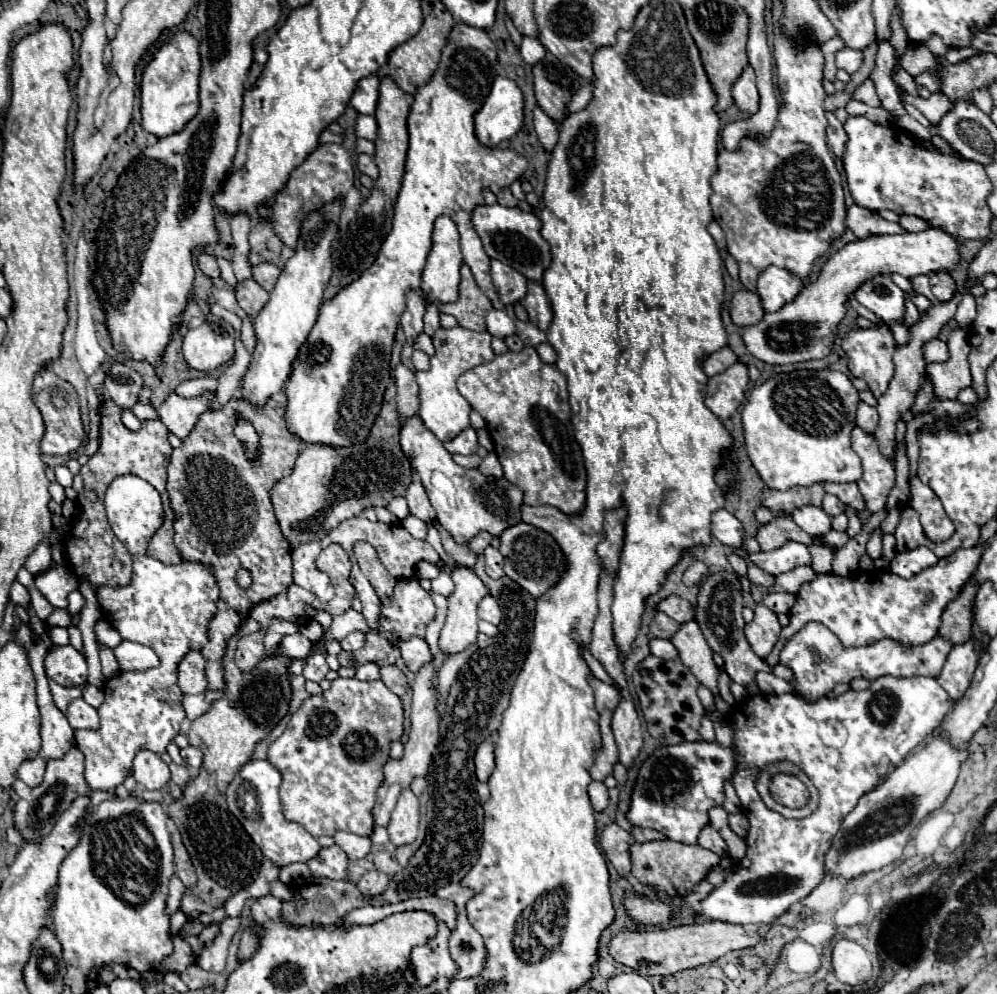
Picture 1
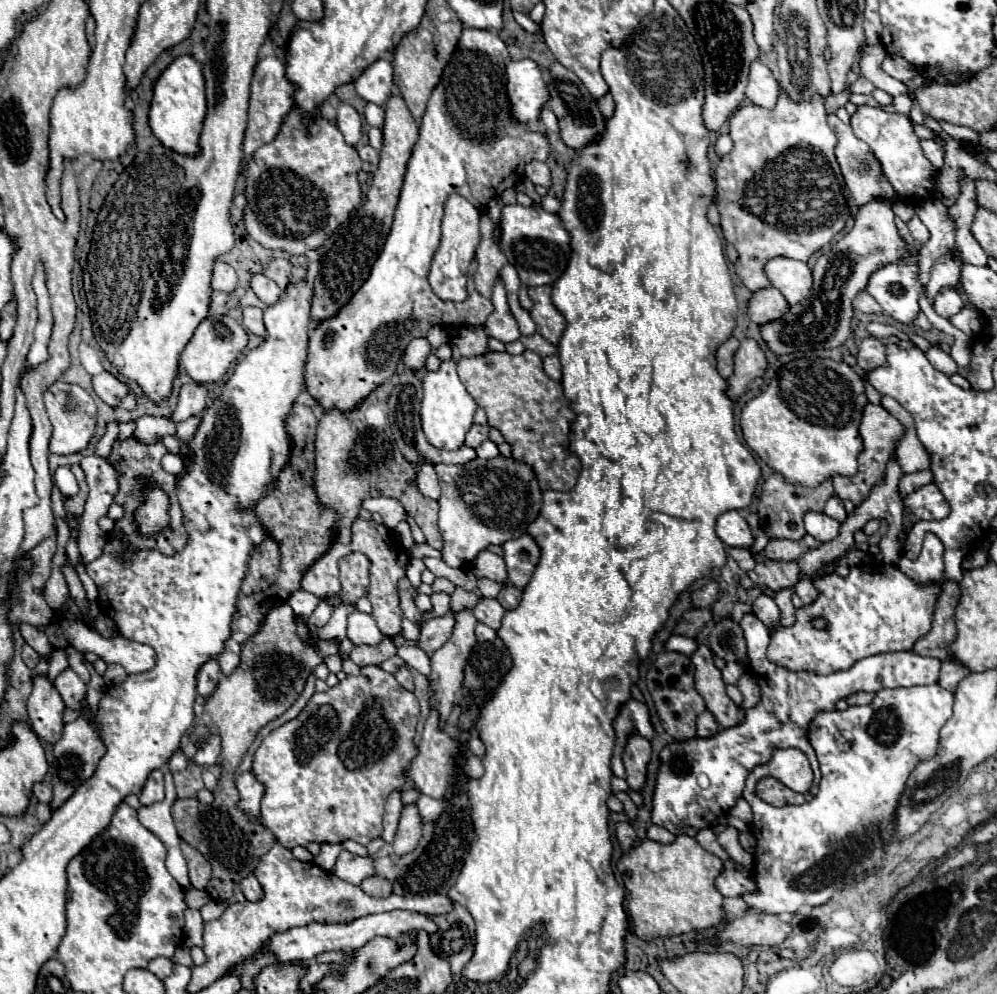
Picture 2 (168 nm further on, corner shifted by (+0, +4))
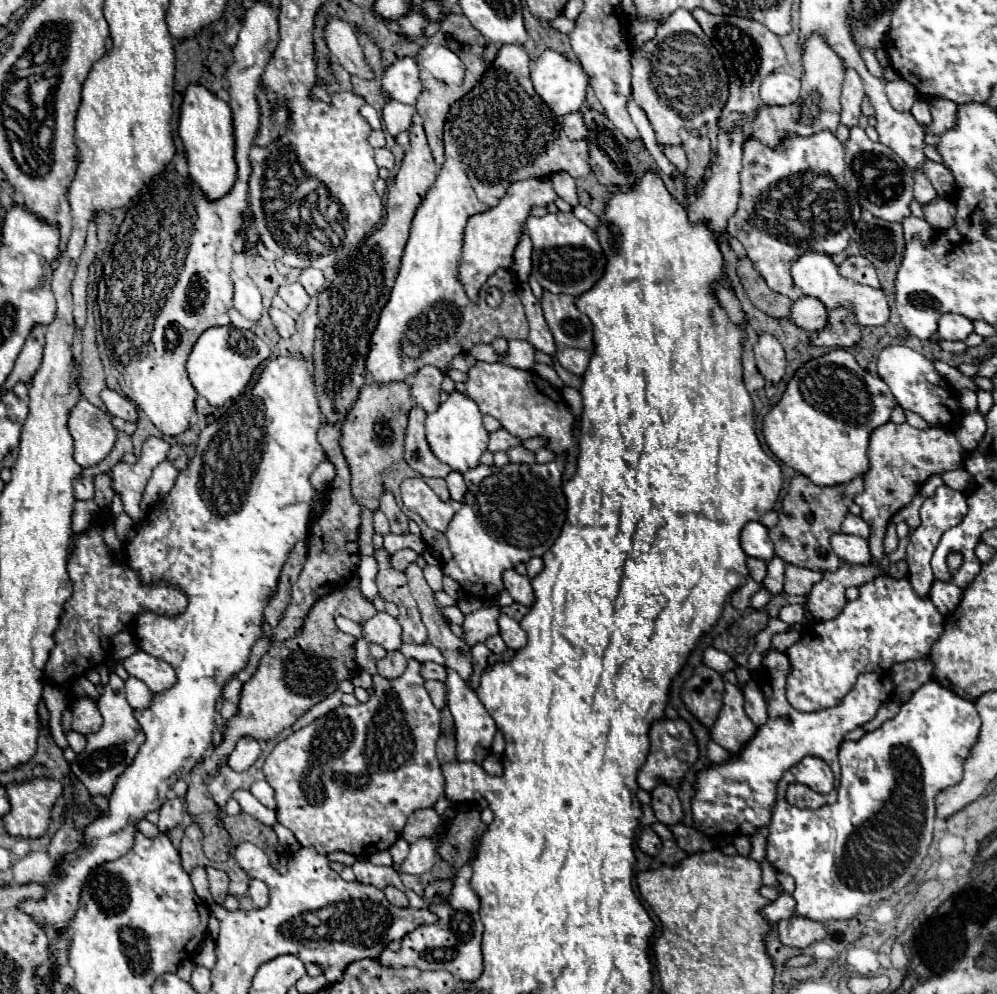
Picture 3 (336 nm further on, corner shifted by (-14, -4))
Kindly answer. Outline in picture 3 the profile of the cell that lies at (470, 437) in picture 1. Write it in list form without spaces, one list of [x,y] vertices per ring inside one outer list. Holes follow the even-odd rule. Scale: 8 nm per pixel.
[[[504,428],[496,430],[490,434],[490,444],[488,444],[488,450],[490,452],[506,452],[508,448],[512,446],[518,446],[520,440],[516,436],[512,436],[510,432],[506,432]]]

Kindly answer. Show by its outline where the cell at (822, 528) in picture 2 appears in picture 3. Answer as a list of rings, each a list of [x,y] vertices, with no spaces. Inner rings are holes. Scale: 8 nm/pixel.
[[[834,534],[832,548],[842,562],[848,564],[868,564],[870,562],[870,548],[866,538],[856,538],[852,534]]]

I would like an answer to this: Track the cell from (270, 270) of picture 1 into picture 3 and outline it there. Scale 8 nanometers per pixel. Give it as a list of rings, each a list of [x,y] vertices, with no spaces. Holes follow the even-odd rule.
[[[306,268],[306,270],[302,270],[302,274],[300,274],[300,284],[306,288],[306,292],[308,292],[310,296],[316,296],[316,294],[320,294],[320,292],[324,290],[324,286],[326,286],[326,276],[324,276],[322,270]]]

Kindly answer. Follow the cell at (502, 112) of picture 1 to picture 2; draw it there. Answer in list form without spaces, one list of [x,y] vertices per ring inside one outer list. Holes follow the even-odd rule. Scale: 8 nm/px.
[[[516,60],[506,66],[506,94],[510,116],[516,122],[532,122],[548,102],[548,88],[540,68],[532,60]]]

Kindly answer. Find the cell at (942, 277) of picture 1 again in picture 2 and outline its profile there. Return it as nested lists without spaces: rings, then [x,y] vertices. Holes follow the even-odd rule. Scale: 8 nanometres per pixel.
[[[942,288],[938,292],[938,296],[934,298],[934,310],[944,318],[950,318],[952,314],[960,312],[962,306],[964,306],[964,302],[962,302],[960,294],[952,288]]]

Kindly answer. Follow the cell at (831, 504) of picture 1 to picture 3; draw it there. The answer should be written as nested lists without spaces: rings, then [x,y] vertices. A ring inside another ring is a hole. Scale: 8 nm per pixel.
[[[848,514],[842,522],[842,532],[844,534],[854,534],[854,536],[862,536],[862,538],[868,538],[870,536],[870,526],[860,518],[860,516],[854,516],[854,514]]]

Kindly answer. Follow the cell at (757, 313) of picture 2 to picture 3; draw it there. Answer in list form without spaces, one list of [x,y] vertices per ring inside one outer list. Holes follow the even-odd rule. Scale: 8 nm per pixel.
[[[804,296],[794,302],[790,320],[806,330],[816,332],[828,326],[828,308],[818,298]]]

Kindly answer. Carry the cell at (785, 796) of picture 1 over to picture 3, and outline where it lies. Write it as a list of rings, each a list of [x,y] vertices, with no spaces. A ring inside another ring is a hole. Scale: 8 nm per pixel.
[[[928,682],[924,684],[920,690],[914,692],[914,696],[900,706],[900,712],[896,718],[888,720],[882,724],[882,728],[878,728],[876,732],[868,732],[864,734],[858,742],[842,742],[842,746],[839,748],[838,759],[841,768],[840,785],[838,788],[838,800],[834,804],[826,804],[826,806],[820,806],[816,810],[802,810],[802,808],[796,808],[792,804],[788,804],[786,800],[787,787],[794,784],[804,784],[808,788],[812,788],[814,792],[818,794],[828,794],[832,788],[834,788],[834,776],[832,776],[832,770],[826,762],[820,762],[818,758],[804,758],[800,760],[792,770],[788,770],[784,773],[782,778],[778,782],[776,806],[772,810],[772,822],[770,822],[770,828],[768,828],[768,838],[766,838],[766,854],[768,854],[768,862],[784,872],[784,874],[790,874],[794,880],[796,880],[796,890],[794,890],[794,900],[796,900],[796,914],[798,916],[804,916],[804,918],[812,918],[812,920],[818,920],[818,922],[828,922],[828,920],[840,920],[840,918],[856,918],[860,914],[860,910],[872,902],[880,902],[884,898],[890,898],[892,894],[896,894],[900,888],[904,888],[916,874],[918,866],[922,864],[922,860],[926,858],[928,854],[928,848],[932,844],[932,832],[934,832],[934,820],[936,820],[936,804],[934,804],[934,798],[950,788],[950,786],[956,786],[960,780],[962,780],[962,774],[964,774],[964,760],[970,756],[970,750],[972,746],[978,742],[978,736],[980,736],[980,716],[976,712],[976,706],[970,704],[968,700],[962,700],[960,696],[952,694],[950,690],[944,690],[940,684],[936,682]]]

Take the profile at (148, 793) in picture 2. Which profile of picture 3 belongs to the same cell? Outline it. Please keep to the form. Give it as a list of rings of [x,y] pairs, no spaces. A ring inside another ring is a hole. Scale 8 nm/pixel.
[[[180,798],[168,800],[160,808],[160,822],[158,822],[160,832],[168,834],[172,828],[176,828],[182,822],[182,816],[184,816],[184,802]]]

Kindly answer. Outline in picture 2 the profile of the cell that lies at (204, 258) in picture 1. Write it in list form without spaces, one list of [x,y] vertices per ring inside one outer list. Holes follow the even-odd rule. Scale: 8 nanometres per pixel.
[[[218,260],[214,264],[214,272],[212,272],[212,288],[224,290],[224,292],[234,292],[236,286],[238,286],[238,278],[236,278],[234,268],[230,264]]]

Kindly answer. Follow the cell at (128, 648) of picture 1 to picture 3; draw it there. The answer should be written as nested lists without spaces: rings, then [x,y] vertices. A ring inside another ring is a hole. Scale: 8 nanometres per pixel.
[[[138,650],[130,658],[122,660],[122,664],[130,676],[142,680],[154,694],[160,694],[176,684],[174,668],[168,662],[154,658],[142,650]]]

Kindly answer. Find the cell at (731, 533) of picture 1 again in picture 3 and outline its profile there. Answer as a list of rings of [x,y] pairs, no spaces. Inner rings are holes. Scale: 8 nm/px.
[[[748,522],[742,530],[742,548],[748,556],[770,562],[774,558],[774,544],[768,536],[768,528],[760,522]]]

